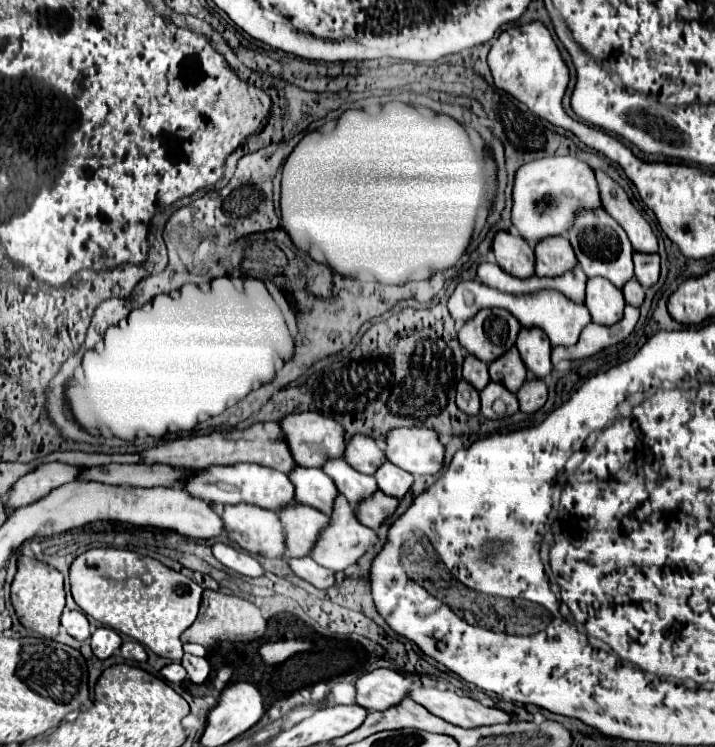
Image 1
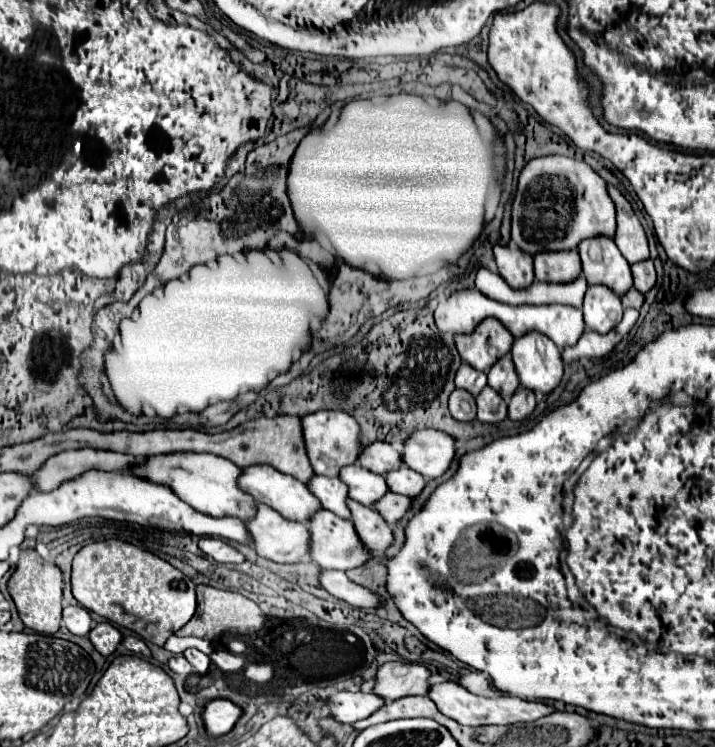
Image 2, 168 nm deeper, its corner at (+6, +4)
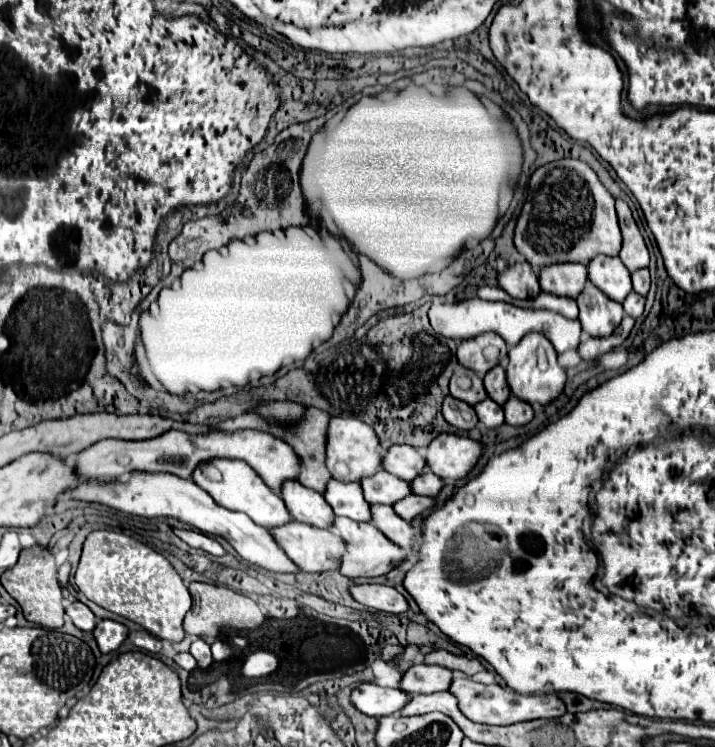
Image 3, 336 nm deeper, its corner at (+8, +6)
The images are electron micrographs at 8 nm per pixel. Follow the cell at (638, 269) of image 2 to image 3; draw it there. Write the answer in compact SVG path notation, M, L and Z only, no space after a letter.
M648 268L636 270L632 272L632 284L634 284L634 292L638 292L640 296L646 296L650 290L650 274Z

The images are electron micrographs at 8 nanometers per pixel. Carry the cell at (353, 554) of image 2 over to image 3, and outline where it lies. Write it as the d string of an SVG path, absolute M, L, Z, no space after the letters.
M336 518L334 530L348 542L348 550L342 558L340 574L348 578L370 578L370 576L384 576L404 560L408 560L408 552L402 550L398 544L392 544L378 528L374 528L372 522L354 522L348 518Z

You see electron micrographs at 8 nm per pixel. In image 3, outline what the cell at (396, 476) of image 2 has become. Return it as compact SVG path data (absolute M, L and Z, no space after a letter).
M426 472L426 474L420 474L414 482L412 482L412 492L414 494L420 494L420 496L438 496L438 492L442 490L444 482L432 474L432 472Z

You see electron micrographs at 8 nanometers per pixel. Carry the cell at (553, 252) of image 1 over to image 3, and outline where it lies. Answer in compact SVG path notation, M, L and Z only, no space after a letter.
M552 264L540 272L542 292L576 298L588 280L588 272L582 264Z

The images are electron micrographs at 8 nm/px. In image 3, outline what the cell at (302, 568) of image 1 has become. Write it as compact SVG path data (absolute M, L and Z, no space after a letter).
M352 584L350 594L354 596L356 602L360 602L372 610L380 610L380 612L388 612L388 614L402 614L408 610L406 598L392 586Z

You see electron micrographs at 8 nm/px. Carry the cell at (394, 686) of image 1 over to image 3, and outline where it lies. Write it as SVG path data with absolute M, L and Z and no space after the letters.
M414 664L402 678L400 688L410 694L432 694L440 690L448 690L452 684L454 672L444 666L428 666Z

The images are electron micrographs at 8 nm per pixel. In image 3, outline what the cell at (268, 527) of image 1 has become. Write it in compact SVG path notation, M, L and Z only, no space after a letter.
M294 522L274 528L272 534L282 550L292 556L296 566L304 572L328 572L340 568L346 544L332 530Z

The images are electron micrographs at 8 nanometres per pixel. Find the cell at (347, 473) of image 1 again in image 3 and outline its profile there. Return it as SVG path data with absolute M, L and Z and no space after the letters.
M380 470L372 478L364 478L360 484L364 490L364 498L370 504L396 504L404 496L412 494L412 486L408 482L386 470Z

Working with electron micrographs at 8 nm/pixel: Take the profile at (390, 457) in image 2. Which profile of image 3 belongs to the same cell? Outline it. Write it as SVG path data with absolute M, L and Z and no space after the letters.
M392 446L384 456L382 464L384 470L396 474L406 482L412 482L416 476L420 476L424 472L424 466L426 466L424 456L412 446Z

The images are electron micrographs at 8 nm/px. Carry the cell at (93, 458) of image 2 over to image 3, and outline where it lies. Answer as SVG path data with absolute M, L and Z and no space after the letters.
M210 428L204 434L188 434L182 430L168 430L164 436L156 436L152 440L140 440L140 442L128 442L128 440L100 440L92 448L86 448L74 458L76 472L82 478L88 480L124 480L130 476L134 470L144 470L144 472L168 472L176 474L180 478L190 478L192 472L214 458L238 458L248 462L256 474L264 480L268 488L274 492L280 492L282 484L286 480L300 482L300 472L302 472L302 460L300 456L292 450L290 444L284 440L276 440L266 432L246 428L246 430L236 430L236 432L224 432L218 428Z

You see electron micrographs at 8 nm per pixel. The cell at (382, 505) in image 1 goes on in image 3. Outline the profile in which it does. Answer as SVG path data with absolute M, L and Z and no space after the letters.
M410 494L406 496L404 500L400 500L394 510L408 522L412 522L416 516L422 516L426 510L430 510L436 502L428 496L416 496L416 494Z

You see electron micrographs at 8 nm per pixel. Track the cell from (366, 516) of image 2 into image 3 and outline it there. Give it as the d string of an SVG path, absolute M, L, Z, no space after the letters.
M374 504L372 506L372 524L386 534L392 542L396 542L398 546L410 550L414 544L414 530L412 524L402 520L392 506L384 506L384 504Z

